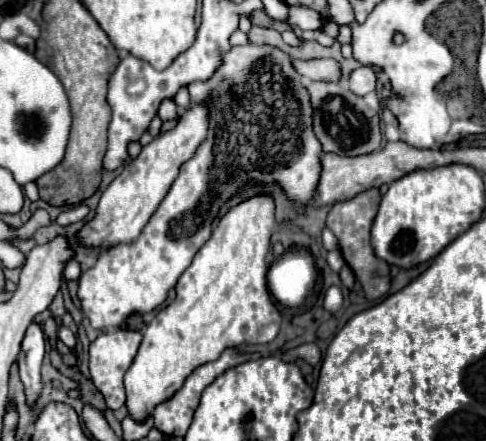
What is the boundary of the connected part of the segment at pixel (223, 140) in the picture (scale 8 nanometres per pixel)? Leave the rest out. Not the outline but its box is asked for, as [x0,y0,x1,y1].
[78,44,322,330]

